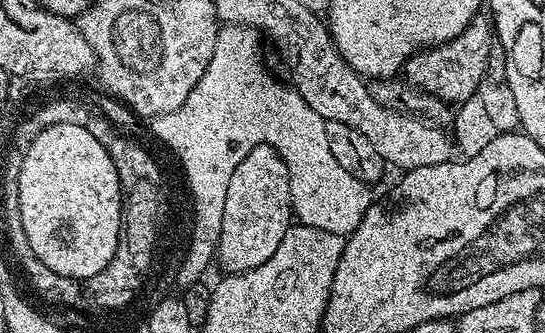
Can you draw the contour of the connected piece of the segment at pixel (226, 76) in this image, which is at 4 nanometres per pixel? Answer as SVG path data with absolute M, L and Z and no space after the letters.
M234 25L232 27L226 28L226 33L224 30L223 36L220 38L220 47L213 52L213 58L211 63L207 67L207 71L203 75L203 79L199 79L199 83L191 91L191 95L187 95L187 103L183 103L183 107L179 107L179 111L173 111L171 113L163 113L152 118L151 123L153 123L153 133L155 136L161 140L160 144L164 147L171 147L176 149L177 153L180 153L179 163L185 162L186 169L190 169L189 178L193 184L192 194L197 197L197 233L193 234L193 246L189 251L188 260L185 261L185 266L183 271L179 271L178 274L175 273L175 267L177 267L177 259L181 257L181 243L183 243L183 231L185 231L185 217L183 213L179 211L179 199L172 193L167 193L165 188L163 188L163 180L157 185L157 205L154 206L154 224L153 231L153 245L151 245L151 253L149 253L149 261L141 273L141 279L137 286L141 291L148 291L148 289L158 289L158 294L166 294L172 287L174 280L181 285L193 285L197 280L201 281L205 276L205 263L209 259L210 249L213 248L213 241L219 243L218 222L221 221L221 209L224 207L225 200L227 199L227 183L231 183L231 175L235 173L235 167L239 167L239 163L243 163L243 159L247 159L247 155L255 147L260 145L269 145L275 152L278 153L282 159L285 160L285 166L289 172L289 190L293 196L293 208L291 210L292 216L296 218L298 222L302 225L310 225L311 227L319 227L319 231L331 231L331 235L339 235L343 238L348 238L350 233L355 231L355 227L359 227L359 219L363 219L363 215L367 211L367 207L373 204L375 197L374 194L369 194L371 191L370 186L360 181L359 178L355 178L351 175L350 171L345 171L343 167L339 165L338 160L331 155L330 144L327 143L327 127L326 121L321 118L319 111L315 111L311 107L307 107L307 103L303 99L303 95L299 95L297 90L293 88L292 85L286 83L284 80L276 81L271 74L265 73L265 65L261 62L261 41L263 42L262 34L258 33L257 30L249 28L248 25Z

